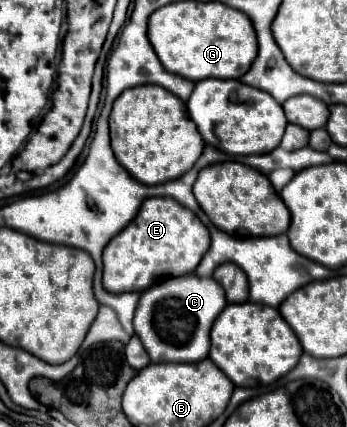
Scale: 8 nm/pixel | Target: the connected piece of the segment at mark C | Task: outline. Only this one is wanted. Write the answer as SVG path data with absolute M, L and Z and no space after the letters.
M195 273L165 279L141 293L135 309L135 335L143 341L151 363L195 363L207 357L209 331L215 317L227 305L223 287L211 277L197 277Z

